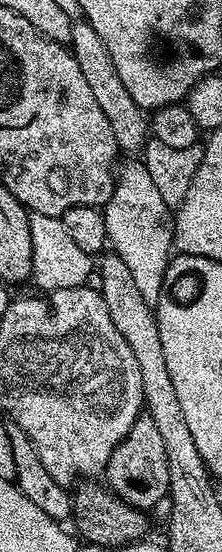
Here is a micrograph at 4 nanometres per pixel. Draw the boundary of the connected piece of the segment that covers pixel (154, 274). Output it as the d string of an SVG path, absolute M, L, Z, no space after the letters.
M142 162L128 164L119 169L114 194L110 194L102 211L106 218L106 234L111 251L116 253L134 277L134 286L146 302L155 306L162 290L162 278L174 252L174 216L162 202L162 194L154 187L150 170Z

